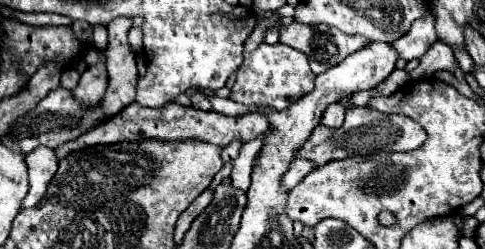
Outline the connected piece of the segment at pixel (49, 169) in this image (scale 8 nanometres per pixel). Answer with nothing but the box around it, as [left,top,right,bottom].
[22,146,59,210]

